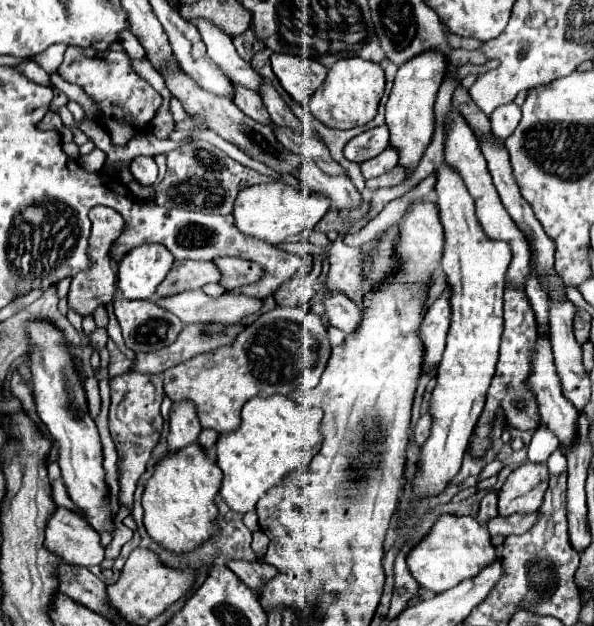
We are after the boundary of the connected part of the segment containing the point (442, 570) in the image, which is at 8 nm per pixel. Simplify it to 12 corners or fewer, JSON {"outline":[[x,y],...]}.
{"outline":[[442,514],[406,558],[444,592],[496,560],[474,516]]}

